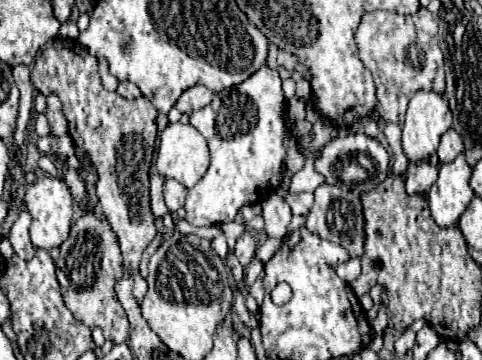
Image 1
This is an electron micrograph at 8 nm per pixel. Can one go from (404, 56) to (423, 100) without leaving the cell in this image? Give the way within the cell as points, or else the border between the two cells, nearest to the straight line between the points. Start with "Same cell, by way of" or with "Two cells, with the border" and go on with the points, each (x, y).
Two cells, with the border (402, 126), (408, 103), (416, 91), (432, 89), (436, 93), (443, 94)

